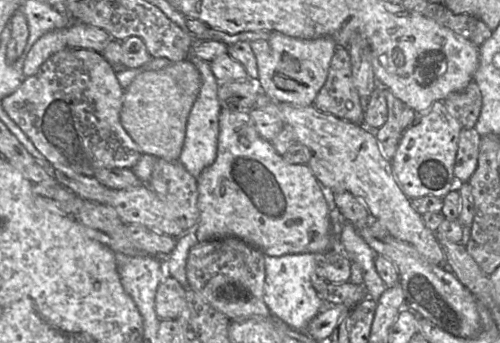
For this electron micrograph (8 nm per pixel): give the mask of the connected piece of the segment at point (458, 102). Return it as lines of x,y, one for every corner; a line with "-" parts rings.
475,80
463,90
450,93
443,102
463,128
475,127
482,109
482,94

